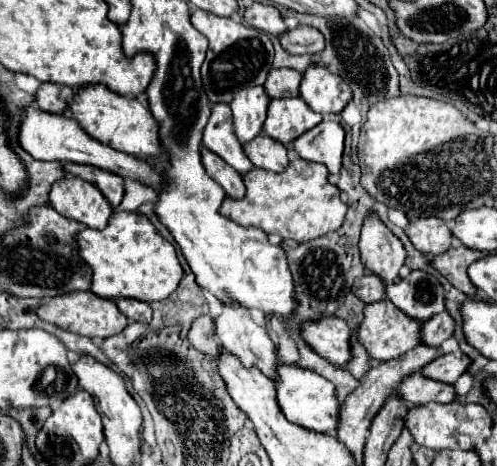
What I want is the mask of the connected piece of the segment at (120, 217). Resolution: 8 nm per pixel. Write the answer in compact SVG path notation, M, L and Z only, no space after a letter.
M113 213L103 231L83 229L75 239L79 243L81 257L93 269L91 291L99 297L133 297L153 303L167 299L183 277L175 247L165 237L161 237L155 225L141 213Z

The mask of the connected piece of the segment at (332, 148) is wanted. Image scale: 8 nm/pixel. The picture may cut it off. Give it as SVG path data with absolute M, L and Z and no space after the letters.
M321 121L317 127L309 129L305 135L293 141L293 149L299 157L323 163L329 173L339 173L343 155L345 131L339 121Z

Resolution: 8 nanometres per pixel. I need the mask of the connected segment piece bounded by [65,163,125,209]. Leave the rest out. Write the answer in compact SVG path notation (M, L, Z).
M65 163L65 171L93 183L107 197L107 201L111 203L113 209L125 197L123 179L119 175L115 175L115 173L109 173L109 171L103 171L99 167L91 167L91 165L77 165L77 163Z

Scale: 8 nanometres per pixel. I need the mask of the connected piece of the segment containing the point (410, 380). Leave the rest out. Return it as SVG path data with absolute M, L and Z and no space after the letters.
M413 373L413 375L405 377L397 389L397 395L401 395L411 405L425 405L431 401L451 403L457 399L453 385L431 381L421 373Z

